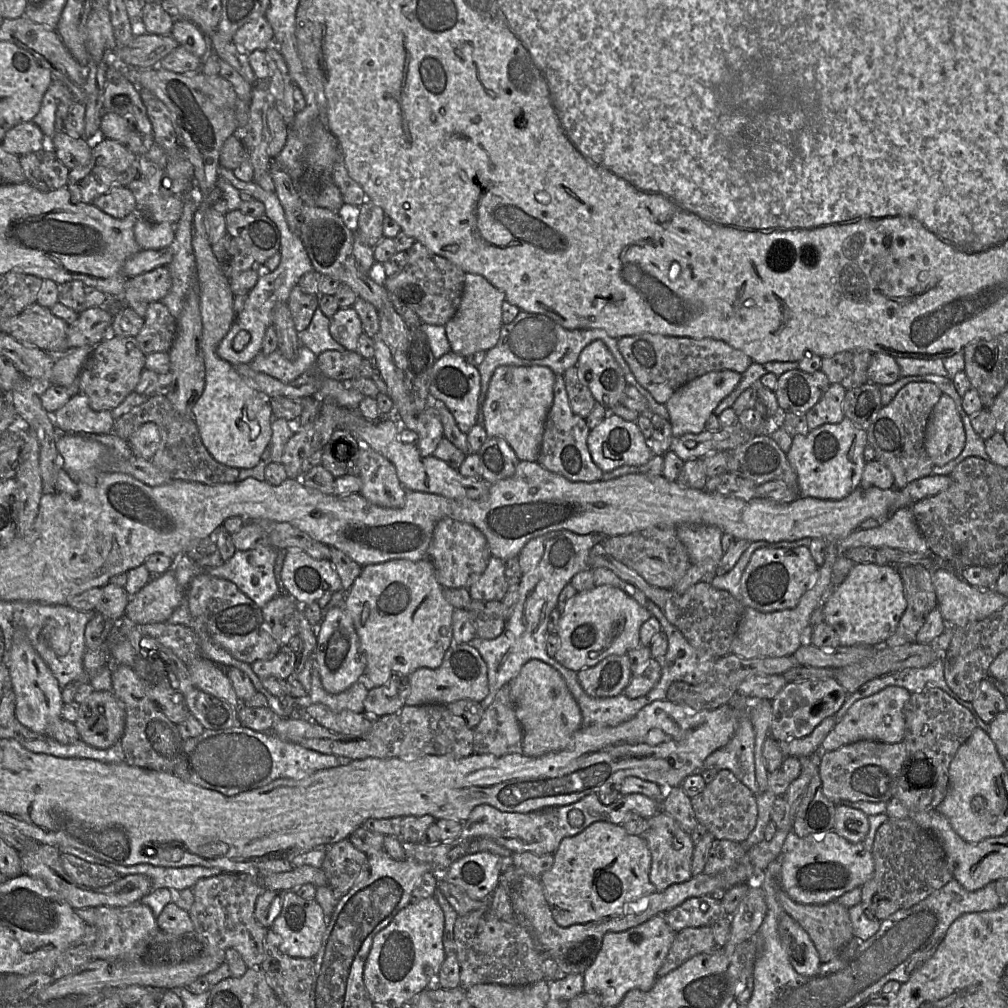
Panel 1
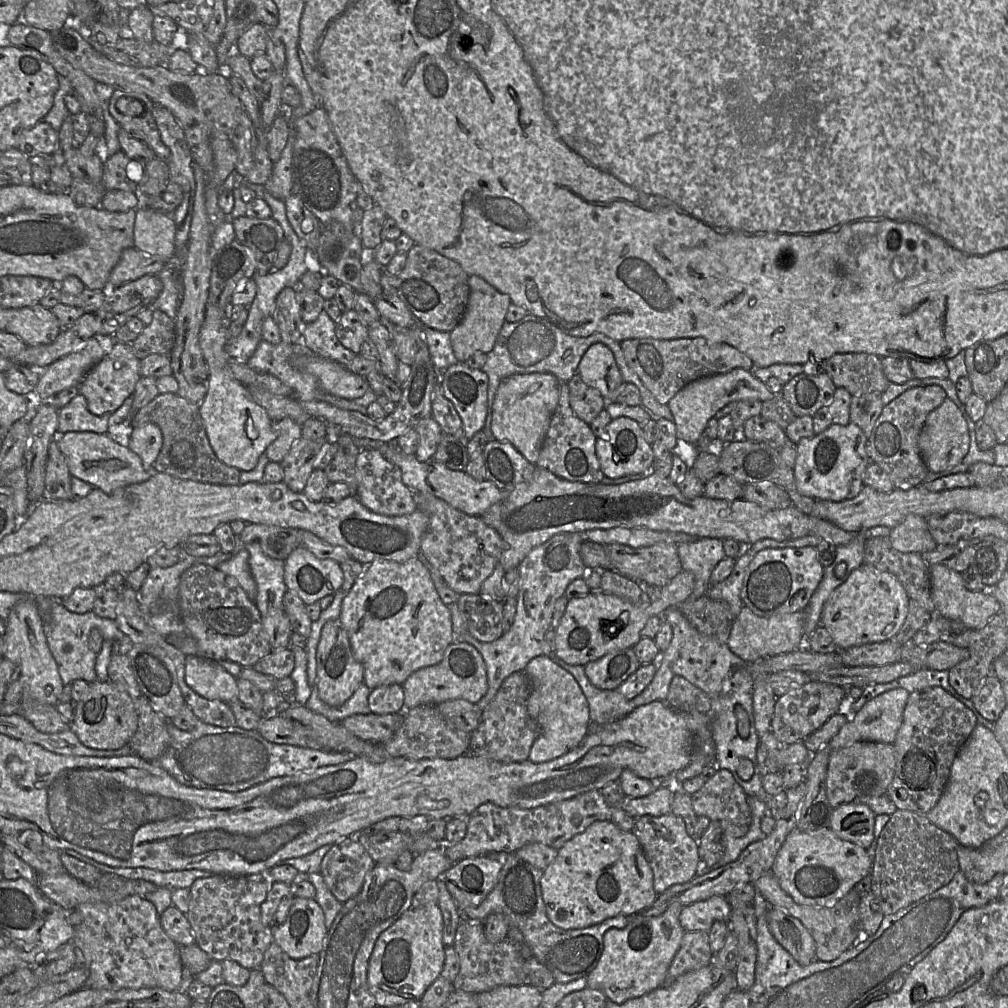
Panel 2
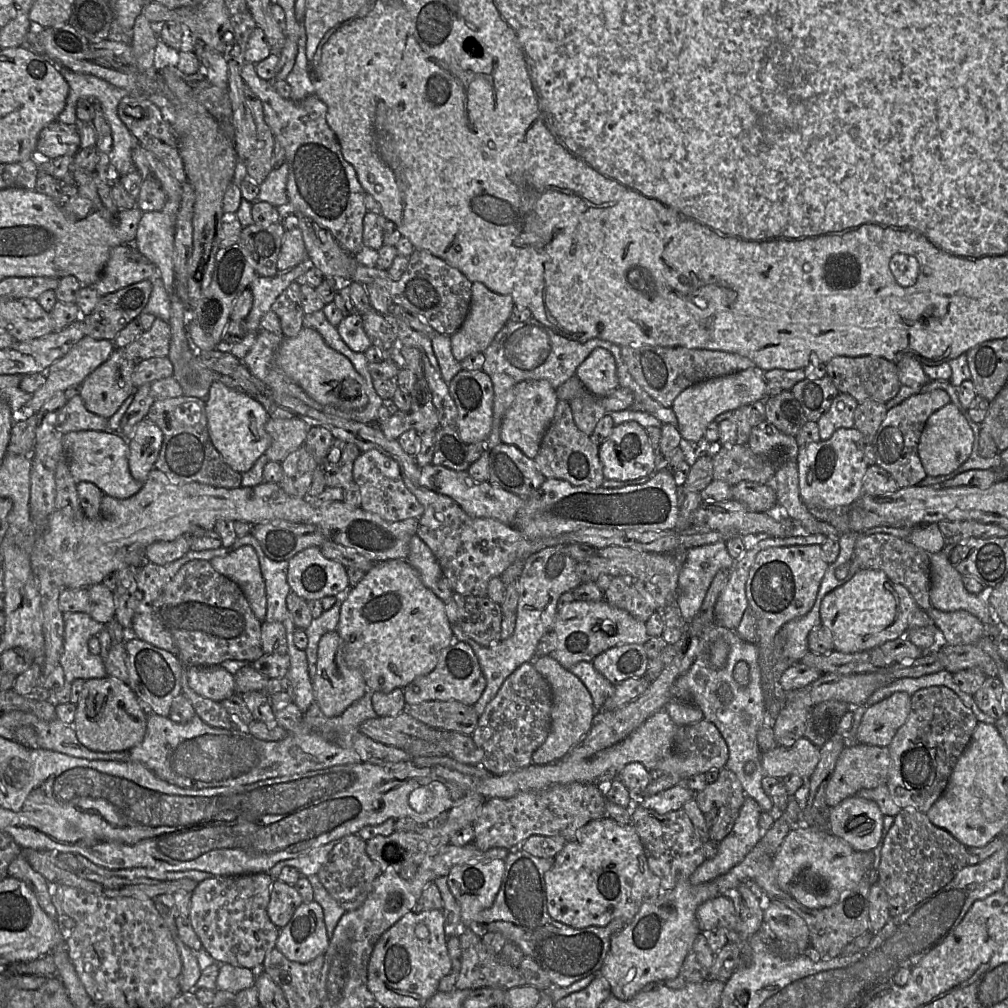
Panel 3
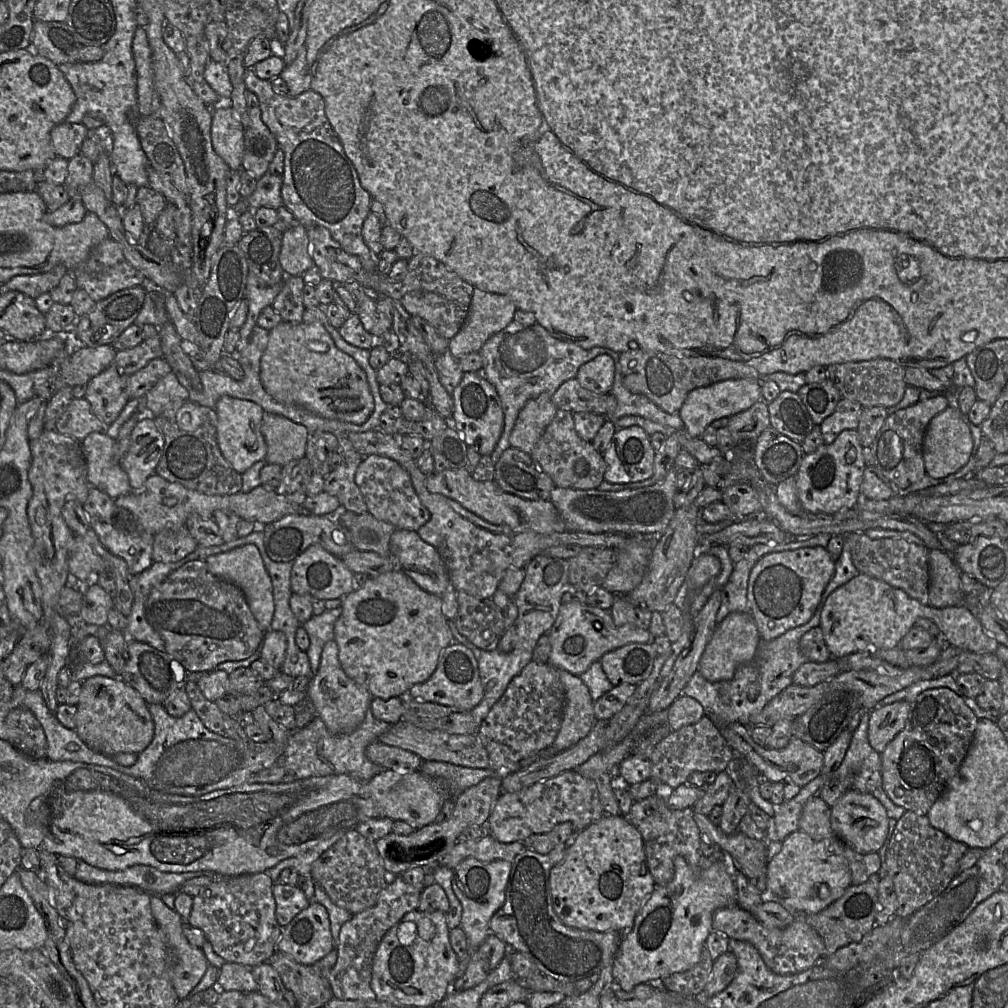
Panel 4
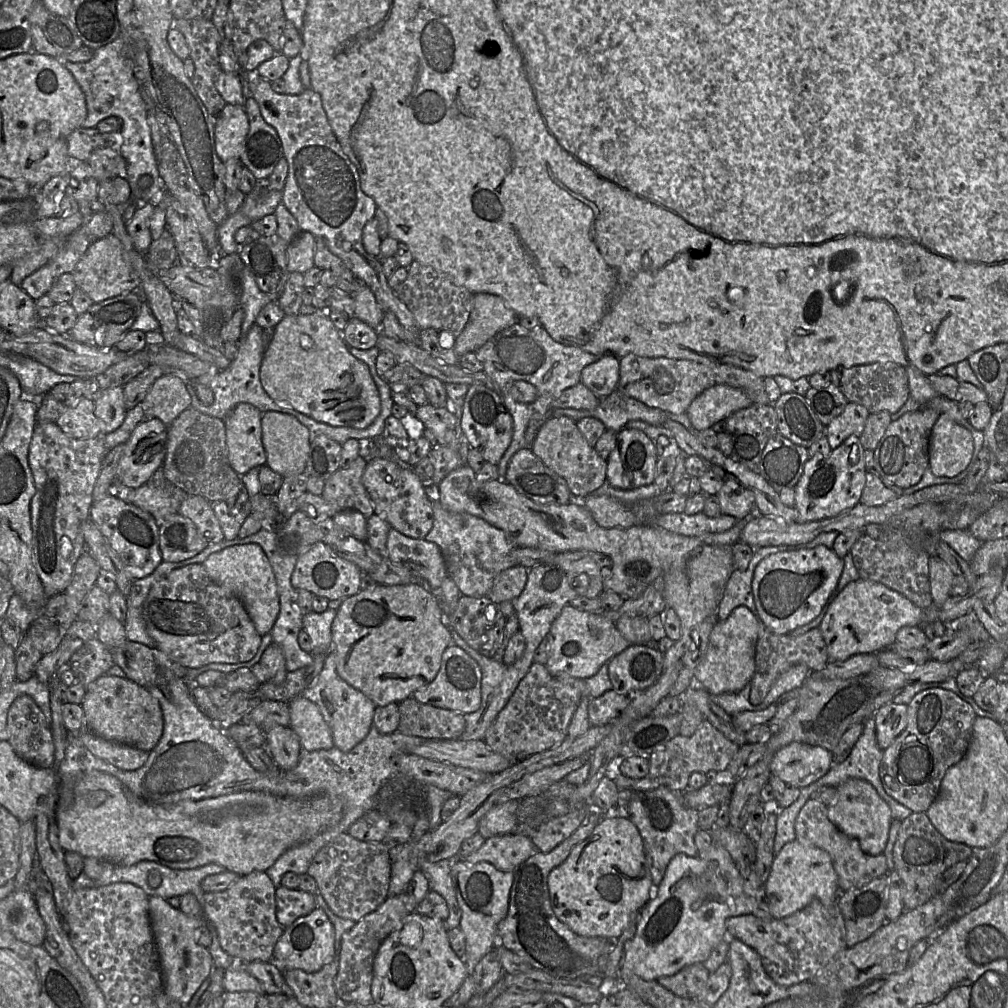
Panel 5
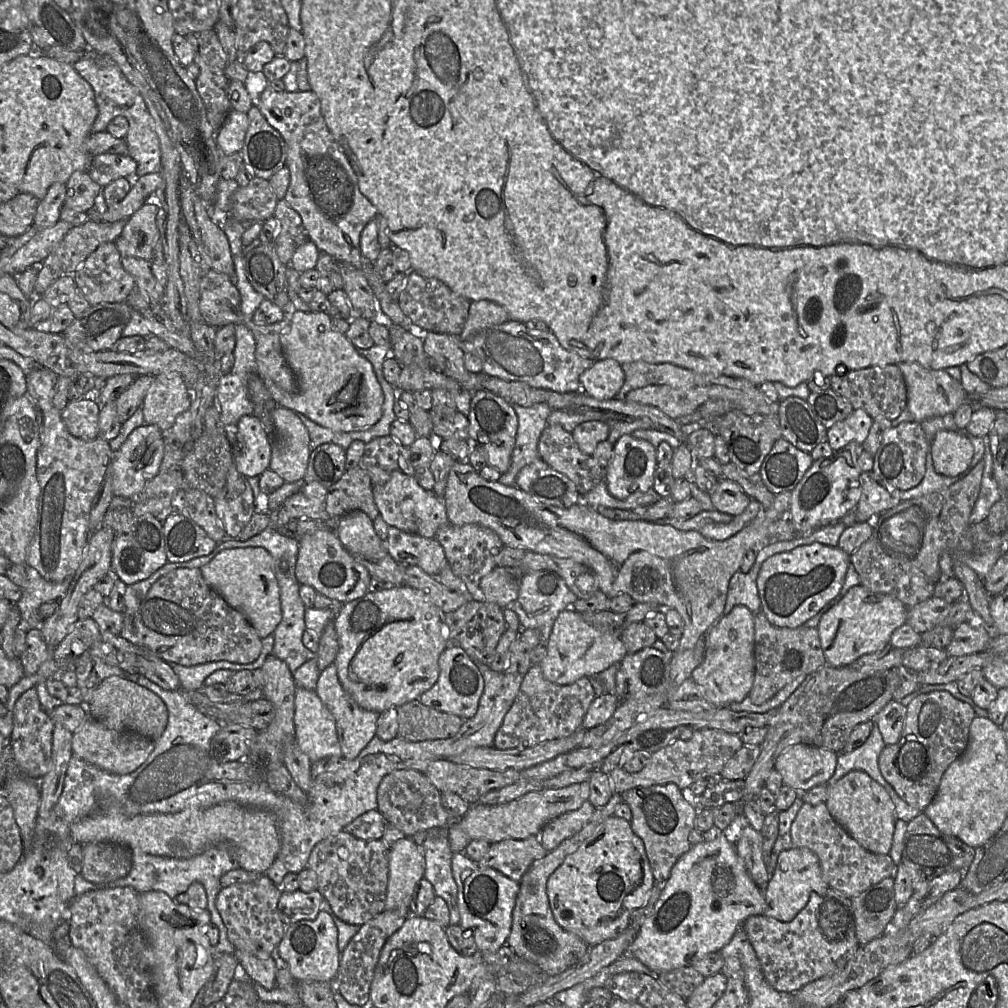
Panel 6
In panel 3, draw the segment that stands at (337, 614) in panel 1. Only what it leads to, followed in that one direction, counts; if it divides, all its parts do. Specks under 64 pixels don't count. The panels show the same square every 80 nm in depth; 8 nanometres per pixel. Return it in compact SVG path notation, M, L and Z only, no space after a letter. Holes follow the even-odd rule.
M336 631L328 632L320 639L317 670L312 687L314 700L327 717L341 715L349 706L361 699L367 690L369 690L361 672L347 665L344 657L343 642Z

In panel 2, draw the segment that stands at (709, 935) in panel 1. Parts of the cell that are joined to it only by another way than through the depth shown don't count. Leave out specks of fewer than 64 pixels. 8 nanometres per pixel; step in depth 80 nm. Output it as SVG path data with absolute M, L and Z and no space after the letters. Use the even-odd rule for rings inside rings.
M686 931L661 986L667 987L680 975L709 965L712 955L708 931Z

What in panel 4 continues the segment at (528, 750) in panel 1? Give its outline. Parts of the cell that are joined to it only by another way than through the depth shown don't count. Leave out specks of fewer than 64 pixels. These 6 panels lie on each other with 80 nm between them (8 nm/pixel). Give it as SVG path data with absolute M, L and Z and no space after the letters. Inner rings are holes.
M558 669L564 687L565 705L559 732L551 745L557 753L584 738L596 721L589 689L578 675Z

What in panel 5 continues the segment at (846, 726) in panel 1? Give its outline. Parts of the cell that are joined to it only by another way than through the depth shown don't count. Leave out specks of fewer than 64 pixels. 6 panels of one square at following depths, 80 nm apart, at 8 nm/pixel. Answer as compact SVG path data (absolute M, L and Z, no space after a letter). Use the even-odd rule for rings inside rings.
M893 702L883 705L874 715L876 739L880 749L885 750L907 726L906 704Z

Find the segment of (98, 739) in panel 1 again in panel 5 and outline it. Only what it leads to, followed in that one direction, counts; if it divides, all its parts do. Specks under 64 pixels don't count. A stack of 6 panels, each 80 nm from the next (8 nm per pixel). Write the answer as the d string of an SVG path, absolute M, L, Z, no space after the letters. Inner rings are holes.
M99 677L86 688L81 707L85 716L85 729L108 741L150 752L163 734L164 719L160 705L147 688L127 678Z

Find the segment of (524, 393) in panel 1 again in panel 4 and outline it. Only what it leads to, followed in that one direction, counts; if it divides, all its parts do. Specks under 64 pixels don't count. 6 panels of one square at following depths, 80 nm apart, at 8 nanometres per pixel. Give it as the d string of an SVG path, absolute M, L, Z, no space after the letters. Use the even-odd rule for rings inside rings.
M542 393L537 398L529 399L519 412L510 434L510 447L531 454L556 412L557 407L548 393Z

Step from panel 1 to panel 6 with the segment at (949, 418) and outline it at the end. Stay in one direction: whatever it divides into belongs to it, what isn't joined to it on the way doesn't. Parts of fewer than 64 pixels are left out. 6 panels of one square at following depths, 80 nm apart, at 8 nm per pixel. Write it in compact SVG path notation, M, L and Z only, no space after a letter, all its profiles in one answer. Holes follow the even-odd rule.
M941 430L930 443L930 454L936 473L955 477L969 467L974 455L974 447L964 434Z

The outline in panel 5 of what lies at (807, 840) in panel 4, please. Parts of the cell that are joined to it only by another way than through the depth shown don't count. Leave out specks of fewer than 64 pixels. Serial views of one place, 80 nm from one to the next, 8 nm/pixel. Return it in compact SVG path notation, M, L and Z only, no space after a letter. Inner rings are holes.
M797 839L785 844L775 855L770 874L765 882L765 899L773 918L790 916L807 906L814 898L824 905L838 899L838 876L830 855L823 849L804 845Z

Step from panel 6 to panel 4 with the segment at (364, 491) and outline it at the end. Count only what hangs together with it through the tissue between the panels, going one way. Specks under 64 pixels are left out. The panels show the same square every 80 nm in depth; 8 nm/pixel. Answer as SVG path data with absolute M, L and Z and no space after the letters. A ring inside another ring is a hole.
M355 449L346 453L341 464L325 476L324 491L335 496L340 505L356 514L368 512L363 495L355 483L355 473L364 456Z

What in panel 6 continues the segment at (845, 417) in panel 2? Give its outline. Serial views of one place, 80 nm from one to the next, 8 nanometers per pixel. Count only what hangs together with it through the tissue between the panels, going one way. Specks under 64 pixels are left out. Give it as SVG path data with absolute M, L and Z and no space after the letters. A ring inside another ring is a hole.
M854 409L844 420L827 429L827 441L833 451L840 450L851 441L862 444L866 439L873 418L863 409Z

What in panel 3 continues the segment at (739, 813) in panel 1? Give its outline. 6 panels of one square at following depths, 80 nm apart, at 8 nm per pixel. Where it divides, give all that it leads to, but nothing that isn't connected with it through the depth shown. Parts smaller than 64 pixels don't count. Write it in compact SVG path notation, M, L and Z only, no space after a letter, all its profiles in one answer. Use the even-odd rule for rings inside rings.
M724 767L716 781L708 783L703 790L696 792L695 800L704 814L714 807L725 806L740 810L746 800L746 794L735 773Z

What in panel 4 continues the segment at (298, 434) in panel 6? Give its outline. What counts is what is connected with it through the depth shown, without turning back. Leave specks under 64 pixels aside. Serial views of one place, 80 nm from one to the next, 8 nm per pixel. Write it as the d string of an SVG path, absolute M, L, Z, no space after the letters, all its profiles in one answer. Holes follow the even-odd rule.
M265 413L261 432L267 445L265 462L281 467L306 454L308 430L305 426L273 413Z

